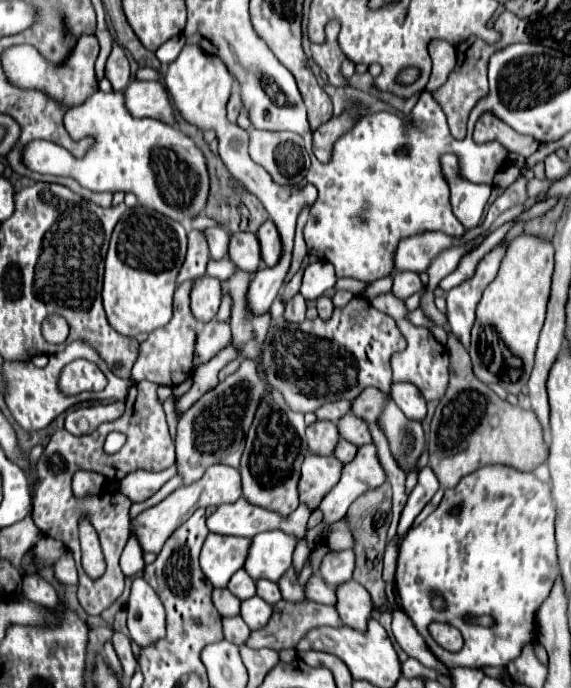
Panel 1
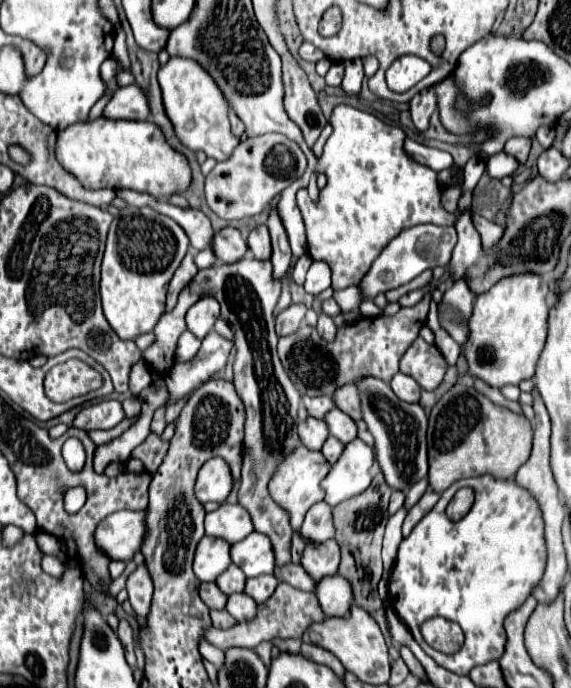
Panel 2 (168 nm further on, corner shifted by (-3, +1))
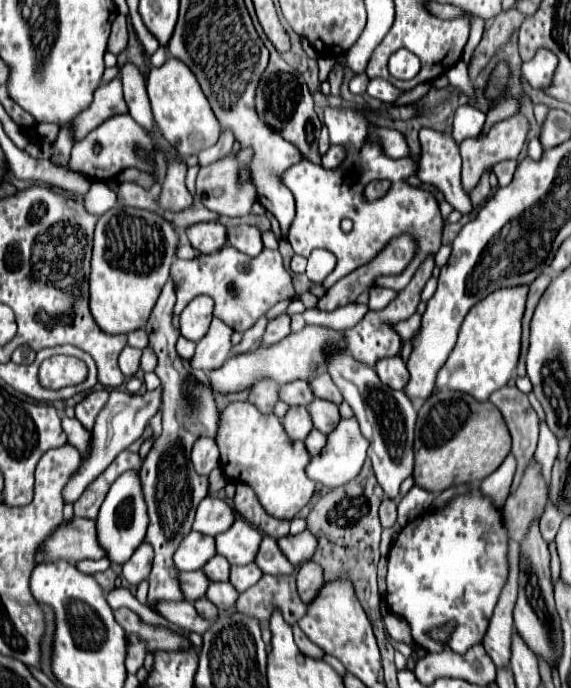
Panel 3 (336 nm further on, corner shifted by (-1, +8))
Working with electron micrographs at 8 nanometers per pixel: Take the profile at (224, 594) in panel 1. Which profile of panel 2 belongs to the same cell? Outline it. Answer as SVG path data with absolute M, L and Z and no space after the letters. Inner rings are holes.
M201 583L199 585L199 595L203 599L203 603L209 609L225 609L227 603L227 595L221 593L221 589L215 583Z

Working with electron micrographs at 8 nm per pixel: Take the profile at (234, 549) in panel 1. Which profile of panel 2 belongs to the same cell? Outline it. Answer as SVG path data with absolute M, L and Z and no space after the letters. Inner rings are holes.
M203 537L195 549L193 573L199 581L215 581L231 565L231 545L215 537Z

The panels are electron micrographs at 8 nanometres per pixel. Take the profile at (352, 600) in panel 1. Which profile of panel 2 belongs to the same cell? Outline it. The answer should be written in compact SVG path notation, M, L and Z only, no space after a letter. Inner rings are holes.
M331 575L317 581L315 597L327 617L343 617L353 603L351 585L341 575Z

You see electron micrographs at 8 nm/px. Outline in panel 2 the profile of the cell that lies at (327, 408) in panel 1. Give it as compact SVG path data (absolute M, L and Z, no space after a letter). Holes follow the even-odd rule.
M301 395L301 401L303 401L307 413L311 417L317 417L317 419L323 419L323 415L335 407L335 403L333 403L331 397L309 397L309 395Z

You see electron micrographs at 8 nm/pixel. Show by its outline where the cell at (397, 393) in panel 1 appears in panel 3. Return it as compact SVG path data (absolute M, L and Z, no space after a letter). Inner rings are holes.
M399 356L385 358L385 360L377 362L375 370L377 370L381 382L387 384L393 390L403 390L407 386L407 382L409 382L407 366L405 366L405 362Z

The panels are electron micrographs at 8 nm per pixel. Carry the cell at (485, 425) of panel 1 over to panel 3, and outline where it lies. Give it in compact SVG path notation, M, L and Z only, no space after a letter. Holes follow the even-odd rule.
M441 390L419 408L415 426L415 484L441 494L459 484L481 484L511 452L511 434L495 404L477 402L465 392Z

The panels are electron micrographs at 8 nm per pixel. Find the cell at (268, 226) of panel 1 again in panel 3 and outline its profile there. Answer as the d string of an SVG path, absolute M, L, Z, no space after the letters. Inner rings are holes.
M235 226L229 228L229 244L247 256L257 256L263 250L261 230L257 226Z

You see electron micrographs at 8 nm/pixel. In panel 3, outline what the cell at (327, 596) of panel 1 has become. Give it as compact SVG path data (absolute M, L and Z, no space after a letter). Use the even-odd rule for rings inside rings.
M263 536L261 542L261 550L255 558L255 564L265 572L265 574L273 574L273 576L281 576L281 574L295 574L297 568L285 558L285 554L281 552L281 548L277 546L277 542L269 536Z

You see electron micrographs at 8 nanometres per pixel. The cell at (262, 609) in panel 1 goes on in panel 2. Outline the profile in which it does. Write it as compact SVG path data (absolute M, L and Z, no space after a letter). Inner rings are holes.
M233 593L229 595L225 609L235 617L235 621L249 621L257 613L257 603L245 593Z

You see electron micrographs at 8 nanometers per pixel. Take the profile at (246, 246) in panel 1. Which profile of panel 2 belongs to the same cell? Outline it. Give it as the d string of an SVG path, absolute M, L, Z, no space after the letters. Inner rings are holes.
M223 227L223 229L215 231L213 241L211 241L211 249L219 261L235 263L247 253L247 241L239 233L239 229Z

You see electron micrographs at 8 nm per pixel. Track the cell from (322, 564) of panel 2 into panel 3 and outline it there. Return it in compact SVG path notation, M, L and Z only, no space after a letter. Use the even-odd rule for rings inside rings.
M309 530L297 534L297 536L285 536L279 540L279 546L283 554L293 562L295 566L301 566L303 562L309 562L313 554L317 552L317 536Z

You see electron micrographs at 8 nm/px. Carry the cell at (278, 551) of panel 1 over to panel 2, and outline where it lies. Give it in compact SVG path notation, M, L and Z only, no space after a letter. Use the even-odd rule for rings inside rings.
M249 533L243 541L231 545L231 561L247 577L273 573L273 569L275 569L271 541L261 533Z

